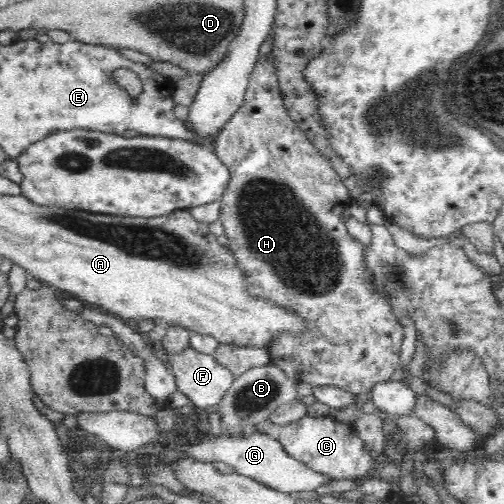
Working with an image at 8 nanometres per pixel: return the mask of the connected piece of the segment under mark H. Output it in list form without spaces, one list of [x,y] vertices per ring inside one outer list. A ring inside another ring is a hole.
[[[273,51],[269,52],[266,58],[258,62],[250,74],[249,84],[246,94],[242,100],[242,106],[230,116],[226,124],[218,130],[215,137],[214,151],[217,157],[224,163],[224,166],[230,170],[231,179],[226,187],[222,198],[220,198],[220,222],[224,226],[224,234],[230,239],[229,252],[232,258],[238,260],[238,267],[242,268],[244,290],[251,298],[256,301],[270,301],[272,306],[278,306],[287,313],[295,314],[300,319],[300,330],[278,331],[270,336],[267,340],[266,350],[270,353],[271,362],[280,367],[288,378],[298,381],[307,381],[311,387],[334,386],[342,388],[354,395],[370,393],[372,388],[380,382],[391,380],[398,373],[398,364],[400,364],[400,346],[404,338],[404,328],[398,316],[394,315],[394,306],[390,302],[390,296],[378,288],[374,283],[374,272],[370,271],[369,264],[366,263],[366,247],[354,235],[349,233],[346,223],[340,219],[341,212],[351,204],[351,196],[344,184],[344,179],[336,172],[336,169],[330,165],[328,157],[324,157],[314,146],[314,143],[308,138],[308,135],[298,128],[294,119],[285,109],[285,100],[281,95],[279,88],[279,78],[277,75],[276,55]]]

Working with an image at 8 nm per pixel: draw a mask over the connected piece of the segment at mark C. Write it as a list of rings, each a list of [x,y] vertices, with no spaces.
[[[306,415],[296,422],[284,425],[280,430],[278,440],[290,456],[306,463],[306,466],[312,470],[333,475],[333,478],[364,478],[373,465],[372,456],[364,447],[364,441],[358,437],[354,427],[329,415],[320,418]]]

